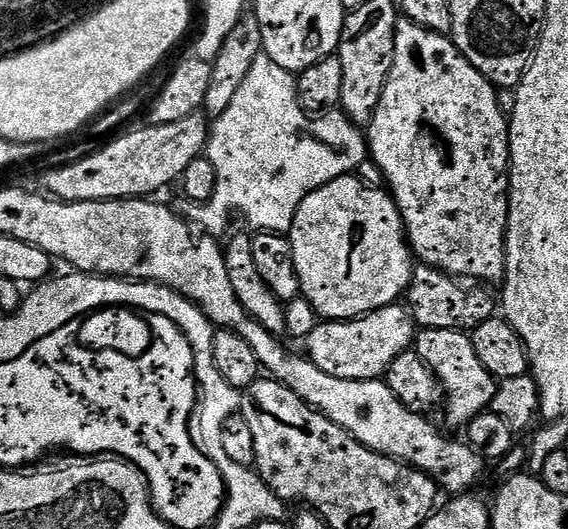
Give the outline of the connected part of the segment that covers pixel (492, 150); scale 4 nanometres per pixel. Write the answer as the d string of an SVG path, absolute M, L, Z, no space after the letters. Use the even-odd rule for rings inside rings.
M401 18L397 21L395 58L391 62L391 74L387 74L383 98L379 98L379 106L367 126L368 155L382 171L387 191L397 203L414 257L420 263L438 268L449 276L464 278L469 282L484 282L489 286L493 286L496 280L498 283L505 279L505 235L509 225L509 120L507 113L500 108L497 93L498 89L493 83L479 70L475 70L475 66L471 66L471 62L456 48L449 36L440 36L437 32L420 28Z

